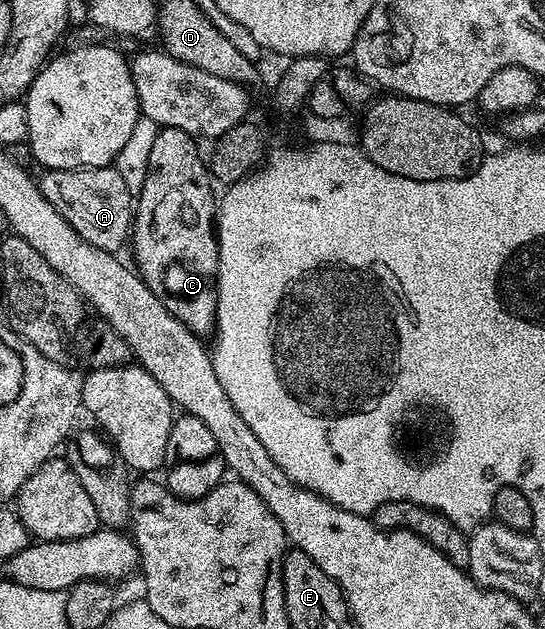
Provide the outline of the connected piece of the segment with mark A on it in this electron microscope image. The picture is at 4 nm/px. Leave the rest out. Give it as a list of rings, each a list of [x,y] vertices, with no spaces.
[[[112,165],[84,166],[81,170],[45,170],[42,175],[39,178],[39,185],[43,196],[59,211],[63,220],[67,220],[67,224],[71,224],[71,228],[75,228],[75,232],[83,236],[83,240],[87,240],[95,248],[110,252],[120,251],[120,246],[130,241],[135,196],[127,188],[123,176],[119,176],[119,172]]]

